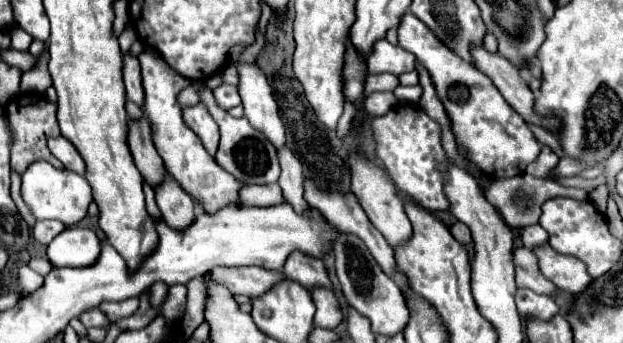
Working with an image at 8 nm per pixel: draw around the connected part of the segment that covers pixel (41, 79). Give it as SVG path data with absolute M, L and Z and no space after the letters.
M47 49L37 61L37 67L23 73L21 77L21 91L23 93L45 93L45 89L51 85L51 75L47 71Z

